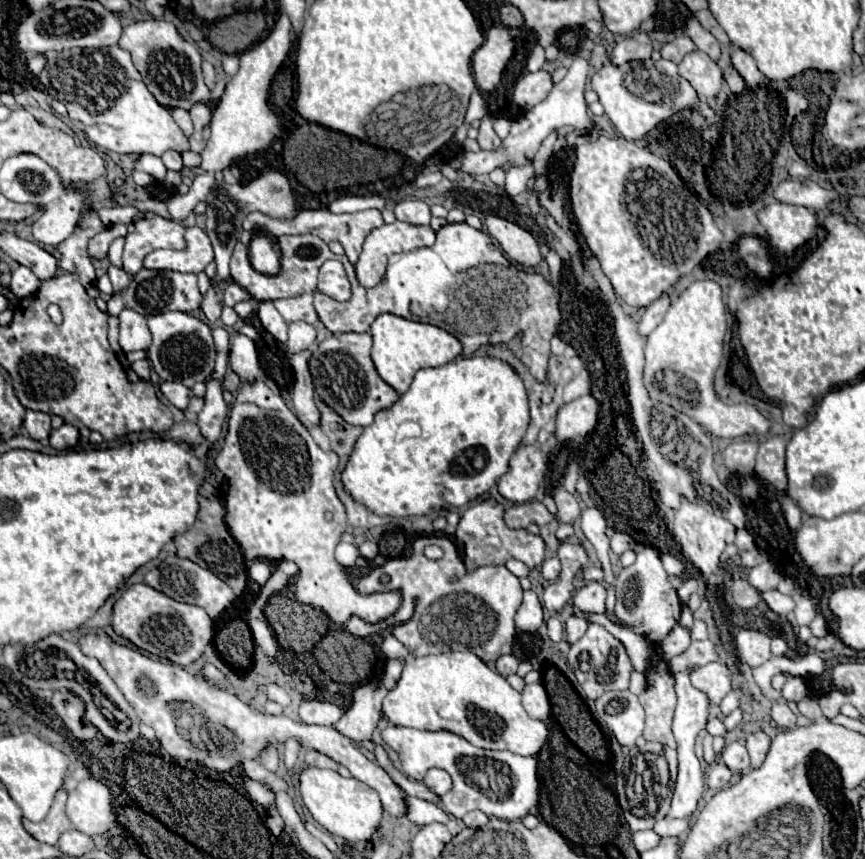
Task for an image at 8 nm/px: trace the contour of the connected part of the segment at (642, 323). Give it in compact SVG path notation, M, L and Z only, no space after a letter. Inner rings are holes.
M662 296L662 298L656 300L654 304L650 304L650 306L644 310L642 318L638 320L638 334L646 338L646 336L662 322L662 318L664 318L664 314L666 314L668 308L670 308L670 298L668 298L668 296Z

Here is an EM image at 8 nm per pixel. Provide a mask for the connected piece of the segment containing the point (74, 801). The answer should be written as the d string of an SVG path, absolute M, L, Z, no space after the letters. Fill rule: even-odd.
M94 778L82 780L68 794L66 816L76 830L88 836L106 834L108 826L116 820L108 788Z

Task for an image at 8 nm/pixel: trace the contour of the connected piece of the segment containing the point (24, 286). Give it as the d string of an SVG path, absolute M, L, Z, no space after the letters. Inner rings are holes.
M16 266L16 270L12 272L10 288L14 290L14 294L16 294L18 298L26 298L26 296L32 296L34 292L38 292L40 280L36 278L36 274L34 274L30 268L26 268L26 266Z

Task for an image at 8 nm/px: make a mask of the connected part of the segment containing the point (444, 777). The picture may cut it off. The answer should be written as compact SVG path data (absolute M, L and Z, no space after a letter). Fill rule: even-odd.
M438 768L429 770L423 782L434 794L440 797L452 788L450 775L445 770Z

